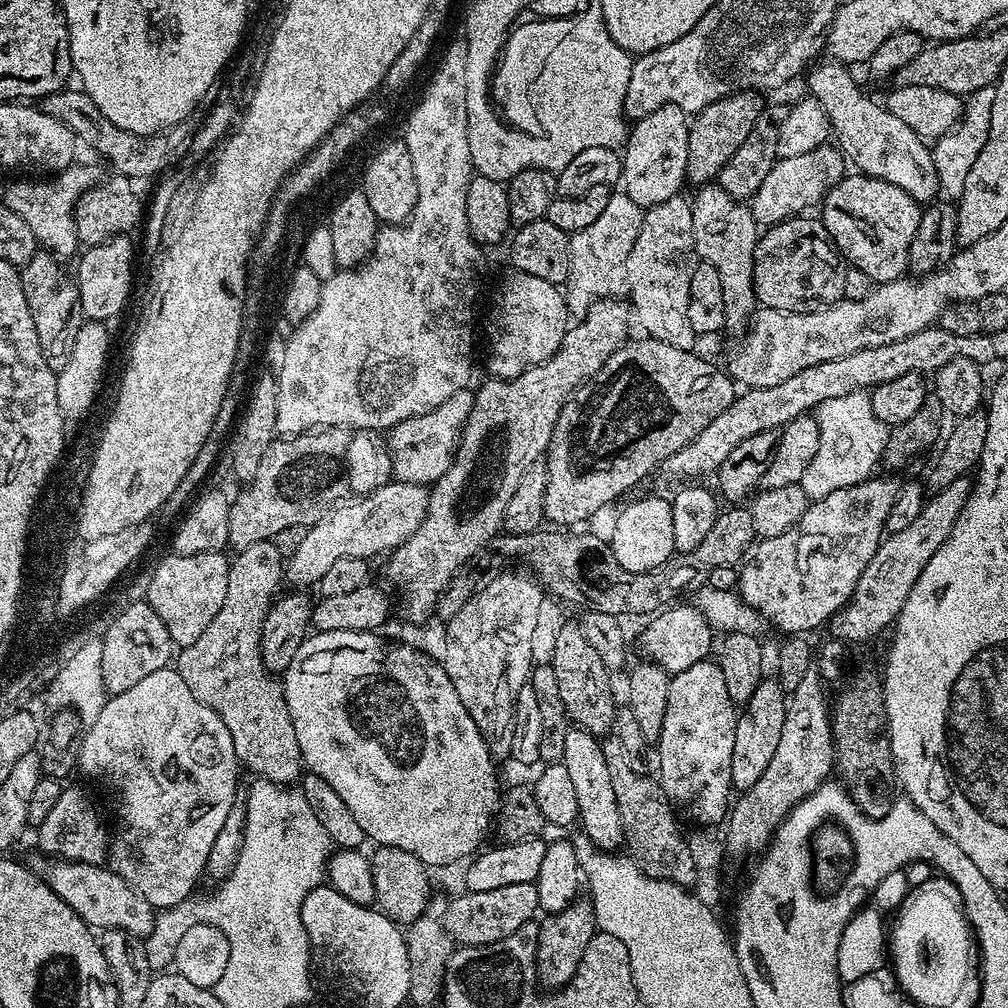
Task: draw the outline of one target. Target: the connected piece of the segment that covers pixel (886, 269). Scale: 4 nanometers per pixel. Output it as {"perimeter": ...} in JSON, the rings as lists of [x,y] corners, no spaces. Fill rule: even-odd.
{"perimeter":[[[846,174],[831,188],[822,201],[822,219],[824,229],[836,244],[841,256],[851,267],[862,270],[876,284],[885,284],[891,280],[901,279],[908,272],[908,255],[914,242],[914,234],[918,234],[921,205],[917,204],[906,190],[898,190],[890,182],[882,182],[873,176],[863,174]]]}

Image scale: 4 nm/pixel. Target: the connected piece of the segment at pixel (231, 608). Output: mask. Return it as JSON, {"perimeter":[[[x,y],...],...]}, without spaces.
{"perimeter":[[[259,540],[239,549],[231,557],[226,582],[226,599],[222,610],[202,630],[198,642],[185,644],[174,660],[182,682],[230,730],[234,742],[234,754],[241,765],[253,773],[253,777],[275,784],[292,786],[301,779],[302,757],[298,750],[298,737],[294,735],[294,722],[290,722],[290,710],[286,706],[283,687],[276,684],[264,669],[260,658],[259,636],[263,620],[277,595],[276,587],[286,572],[286,560],[271,540]]]}

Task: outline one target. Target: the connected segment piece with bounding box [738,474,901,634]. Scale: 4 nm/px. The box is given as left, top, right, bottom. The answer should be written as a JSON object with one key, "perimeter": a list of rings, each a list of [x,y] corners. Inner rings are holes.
{"perimeter":[[[880,475],[834,490],[834,494],[826,494],[826,498],[821,500],[811,501],[806,514],[802,514],[800,521],[786,530],[786,534],[778,534],[769,540],[761,539],[755,545],[752,561],[739,569],[738,591],[761,618],[772,620],[774,627],[788,632],[784,634],[808,634],[804,632],[823,629],[833,614],[852,599],[858,578],[862,578],[862,570],[866,570],[870,558],[874,558],[885,535],[884,523],[890,514],[890,506],[894,506],[894,498],[898,498],[901,485],[899,479]]]}

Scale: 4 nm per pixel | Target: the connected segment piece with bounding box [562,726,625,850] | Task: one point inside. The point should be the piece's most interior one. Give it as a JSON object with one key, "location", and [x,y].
{"location":[597,804]}

